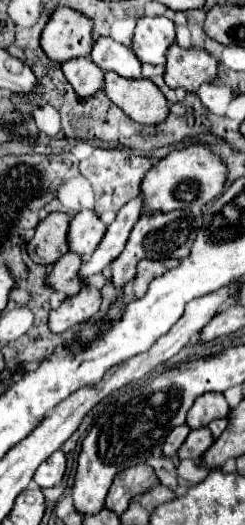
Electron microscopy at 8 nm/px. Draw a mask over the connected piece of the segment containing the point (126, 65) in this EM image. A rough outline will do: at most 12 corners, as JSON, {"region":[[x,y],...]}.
{"region":[[108,36],[90,58],[104,72],[142,78],[136,54]]}

